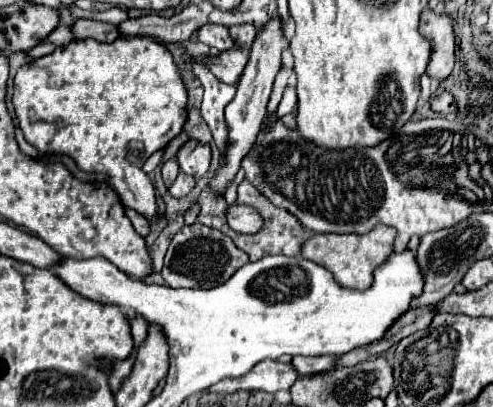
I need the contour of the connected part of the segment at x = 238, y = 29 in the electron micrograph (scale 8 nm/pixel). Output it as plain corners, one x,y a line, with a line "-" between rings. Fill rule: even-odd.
242,24
242,26
230,26
230,36
234,40
234,48
248,48
254,42
256,28
252,24

